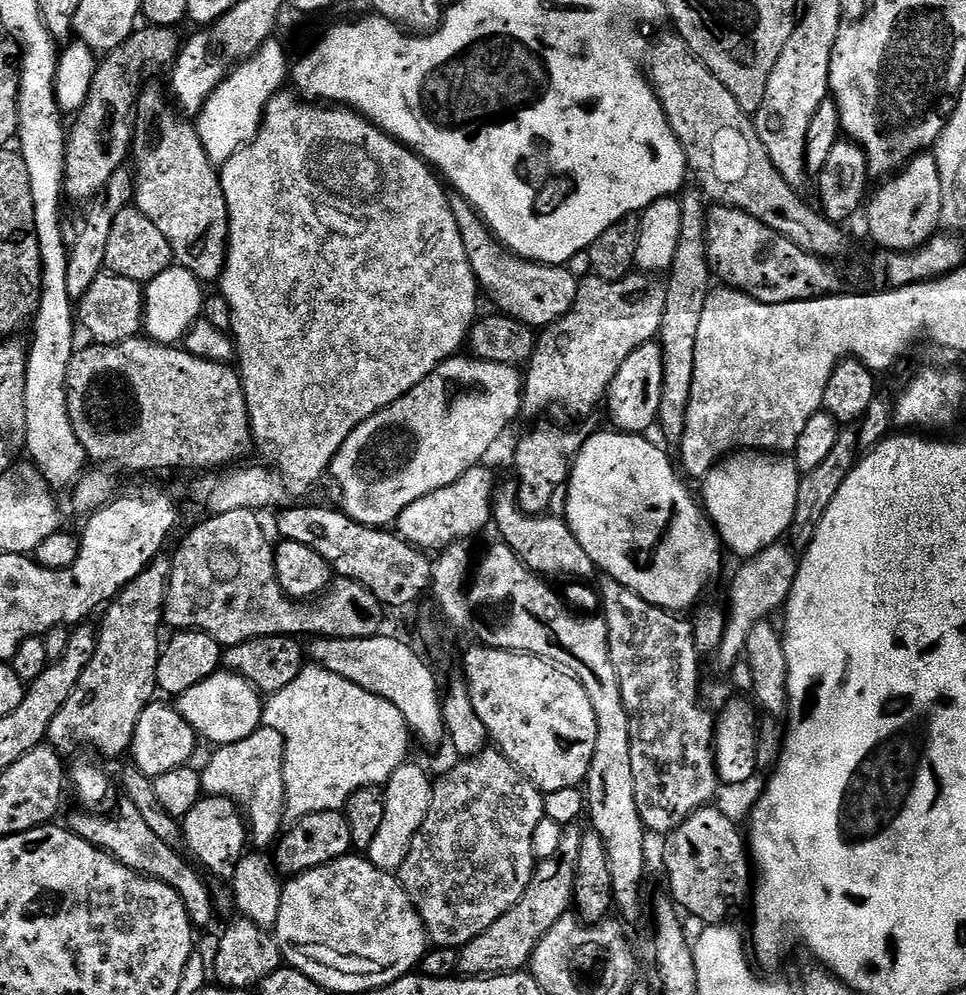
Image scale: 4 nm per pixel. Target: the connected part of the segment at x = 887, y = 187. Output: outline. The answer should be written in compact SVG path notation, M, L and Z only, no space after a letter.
M921 154L908 161L899 172L889 175L880 189L871 193L866 204L868 232L886 250L907 250L924 244L942 228L942 177L939 174L935 155Z

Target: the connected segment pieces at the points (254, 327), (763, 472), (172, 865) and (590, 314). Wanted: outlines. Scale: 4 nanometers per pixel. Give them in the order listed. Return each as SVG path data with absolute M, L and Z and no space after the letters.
M288 90L277 92L266 106L264 121L260 123L260 133L246 147L238 149L234 154L234 158L230 158L219 169L220 185L224 191L228 206L228 258L224 263L224 274L218 281L218 287L220 287L218 292L219 295L228 299L232 310L231 335L234 337L238 353L238 371L240 380L244 384L244 397L248 407L248 417L252 423L252 438L255 447L259 451L261 448L273 460L269 461L279 471L283 472L289 481L295 482L297 480L300 484L312 484L315 480L320 480L323 476L326 476L326 473L332 467L332 460L338 454L338 450L346 442L346 438L350 438L350 434L358 425L364 424L378 410L398 402L398 398L402 398L407 392L414 390L414 386L421 384L439 364L444 363L446 360L451 360L465 347L468 334L472 331L472 325L478 316L476 299L482 296L482 289L477 284L476 275L470 266L470 258L466 254L466 246L460 233L460 224L456 220L456 211L452 209L449 193L444 193L445 185L442 183L441 177L421 157L417 156L411 148L401 144L399 140L389 136L381 128L377 128L372 121L367 120L365 116L361 116L359 112L347 106L325 106L320 102L302 102L304 104L300 104L300 102L302 102L301 97L296 94L291 96Z
M740 450L724 457L715 464L707 476L703 477L704 500L706 511L714 521L723 543L728 544L740 555L740 558L756 556L764 548L781 539L780 536L789 527L793 527L796 519L796 503L798 502L798 486L802 473L796 461L788 454L773 454L768 450Z
M121 798L108 813L100 812L104 810L80 811L84 812L69 814L66 821L69 832L81 836L95 848L108 852L114 859L121 860L127 868L170 885L184 899L188 916L197 929L204 928L212 919L217 919L213 889L208 889L207 882L176 853L177 849L173 845L162 842L162 838L150 830L150 825L142 818L141 811L132 800Z
M595 274L583 277L572 311L558 322L549 324L536 337L536 349L523 377L523 415L540 416L555 404L565 404L580 416L594 411L599 404L601 407L608 395L610 382L614 382L614 374L622 370L622 362L626 362L626 358L630 358L638 346L651 344L659 337L662 318L666 314L666 294L665 281L652 274L629 274L621 280L607 280Z

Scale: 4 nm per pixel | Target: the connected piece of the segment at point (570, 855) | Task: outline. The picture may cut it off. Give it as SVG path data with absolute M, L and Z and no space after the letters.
M576 826L564 828L562 842L558 842L558 850L550 854L550 858L537 863L532 881L524 896L490 930L482 930L478 938L459 949L459 971L465 977L498 976L505 972L519 972L529 967L534 950L542 938L546 938L546 930L558 922L558 918L569 915L573 907L572 895L578 870L578 852L582 850L582 832Z

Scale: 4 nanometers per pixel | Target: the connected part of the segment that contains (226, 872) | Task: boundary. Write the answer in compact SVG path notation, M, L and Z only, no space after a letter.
M205 795L201 798L194 810L182 817L182 838L204 867L224 878L234 874L236 864L250 844L249 826L242 815L242 808L226 796Z

